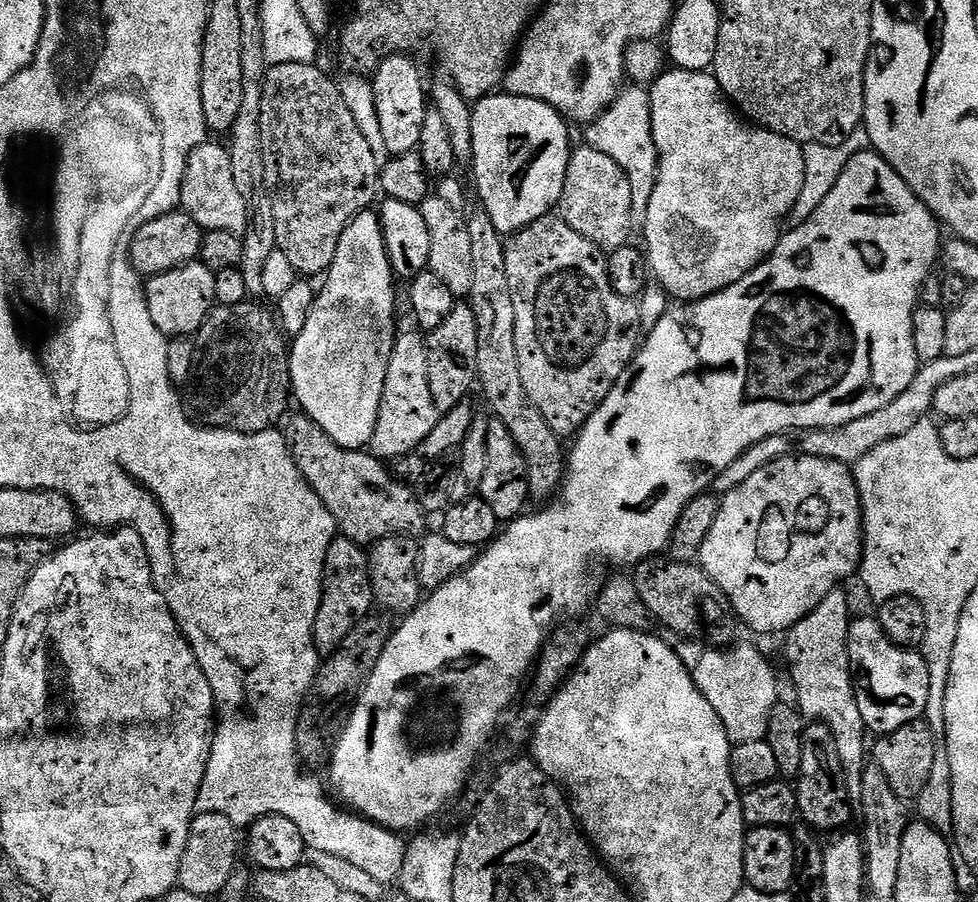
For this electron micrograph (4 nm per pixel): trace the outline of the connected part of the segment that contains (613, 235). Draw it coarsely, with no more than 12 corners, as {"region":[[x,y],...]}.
{"region":[[583,146],[568,158],[559,215],[601,250],[632,236],[622,166]]}

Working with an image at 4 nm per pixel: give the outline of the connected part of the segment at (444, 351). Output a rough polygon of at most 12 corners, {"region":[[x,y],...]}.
{"region":[[460,302],[430,332],[430,394],[443,413],[477,383],[476,315]]}

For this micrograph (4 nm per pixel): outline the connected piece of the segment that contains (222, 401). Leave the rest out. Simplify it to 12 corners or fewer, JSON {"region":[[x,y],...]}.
{"region":[[256,304],[213,307],[182,403],[205,428],[275,429],[290,348]]}

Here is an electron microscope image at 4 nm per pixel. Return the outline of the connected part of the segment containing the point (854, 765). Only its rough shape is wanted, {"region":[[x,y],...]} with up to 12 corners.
{"region":[[839,587],[787,633],[796,704],[860,803],[864,736]]}

